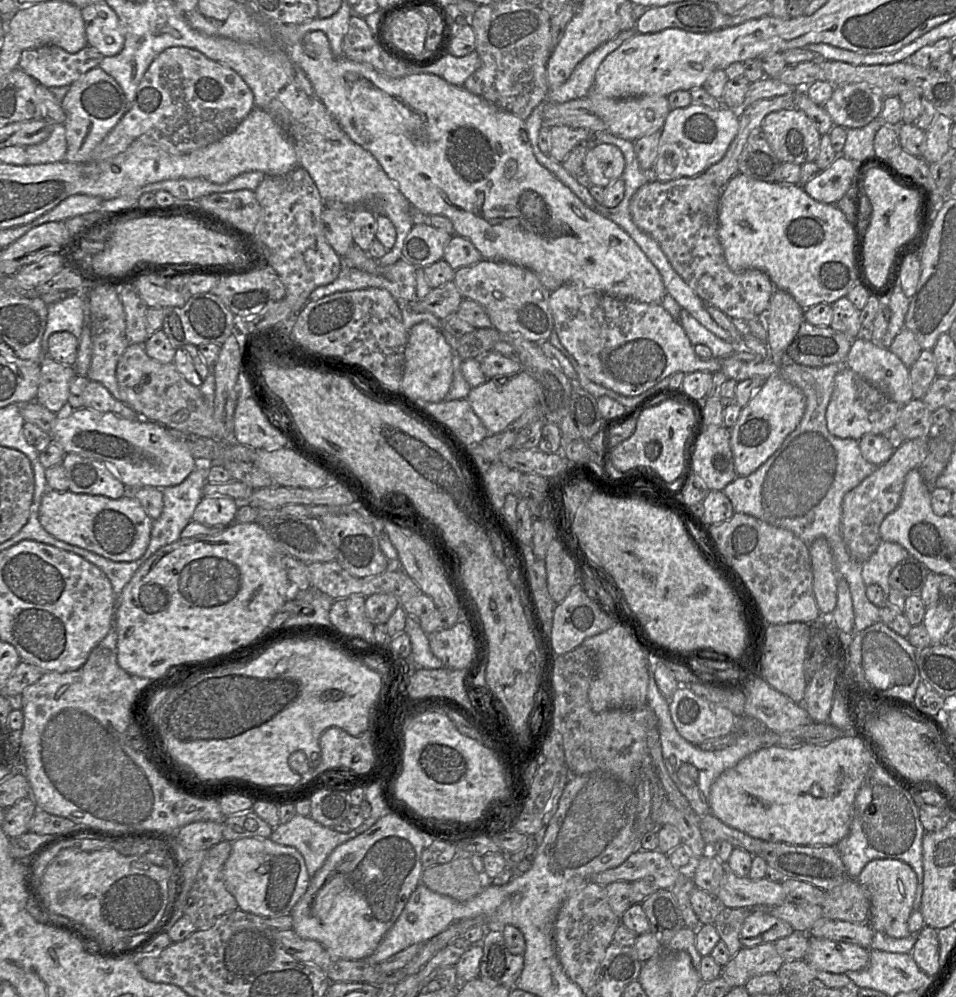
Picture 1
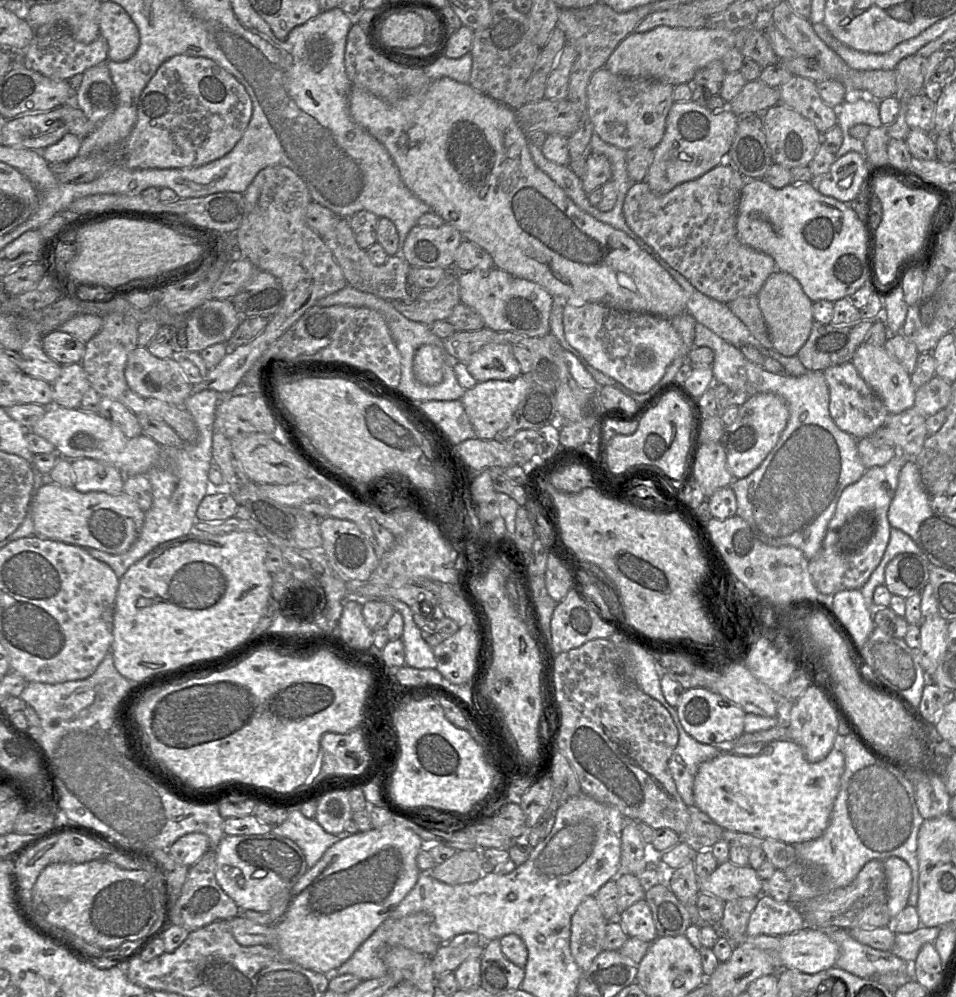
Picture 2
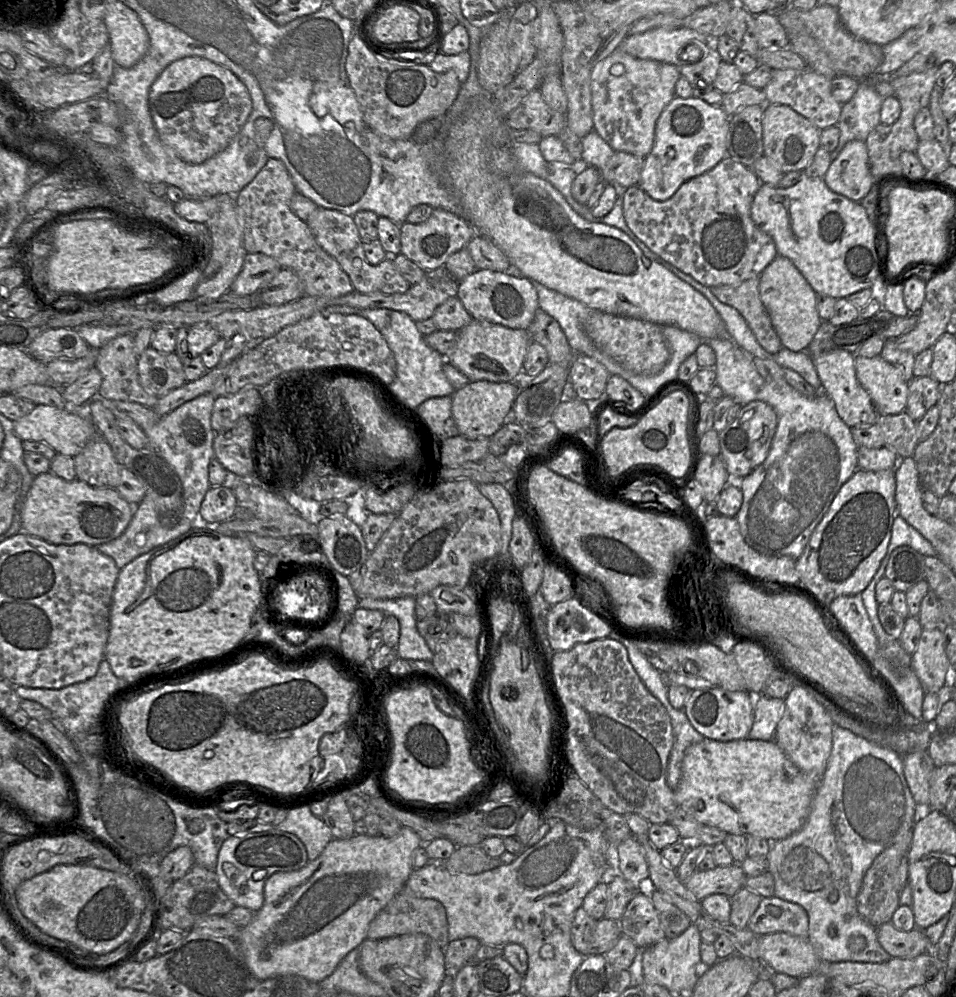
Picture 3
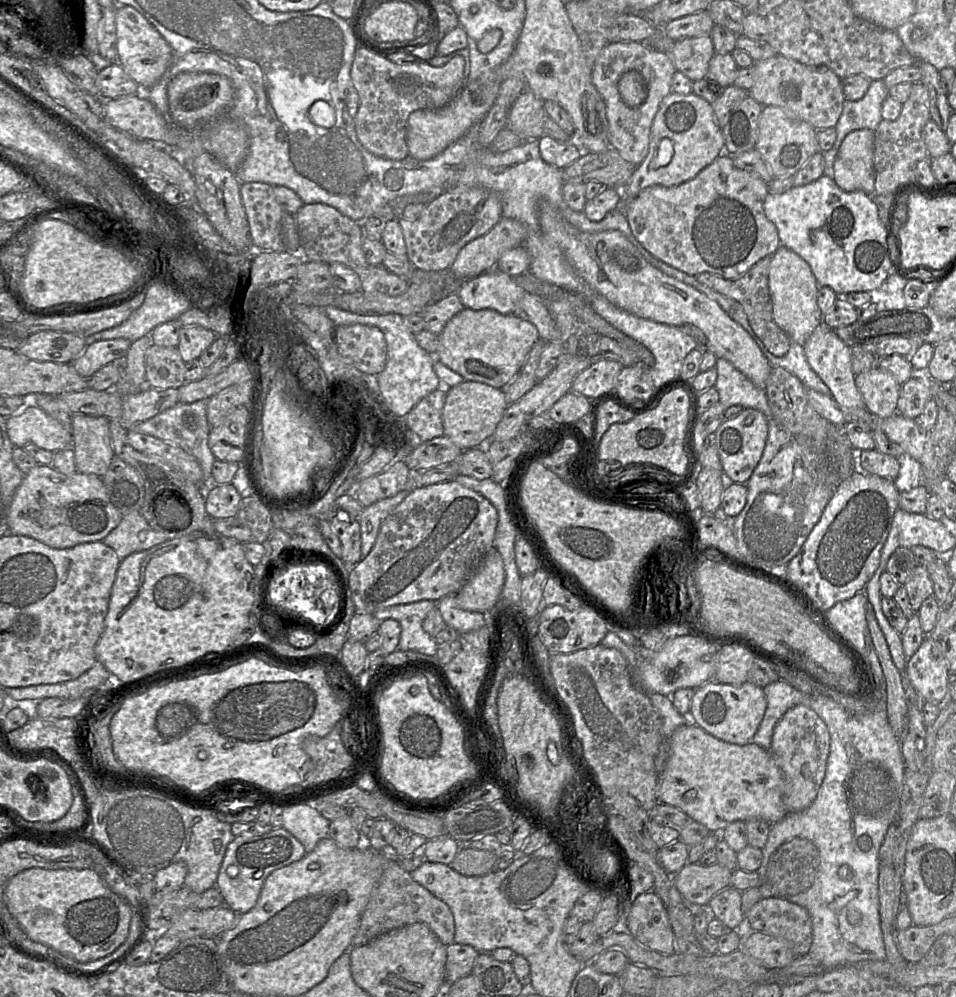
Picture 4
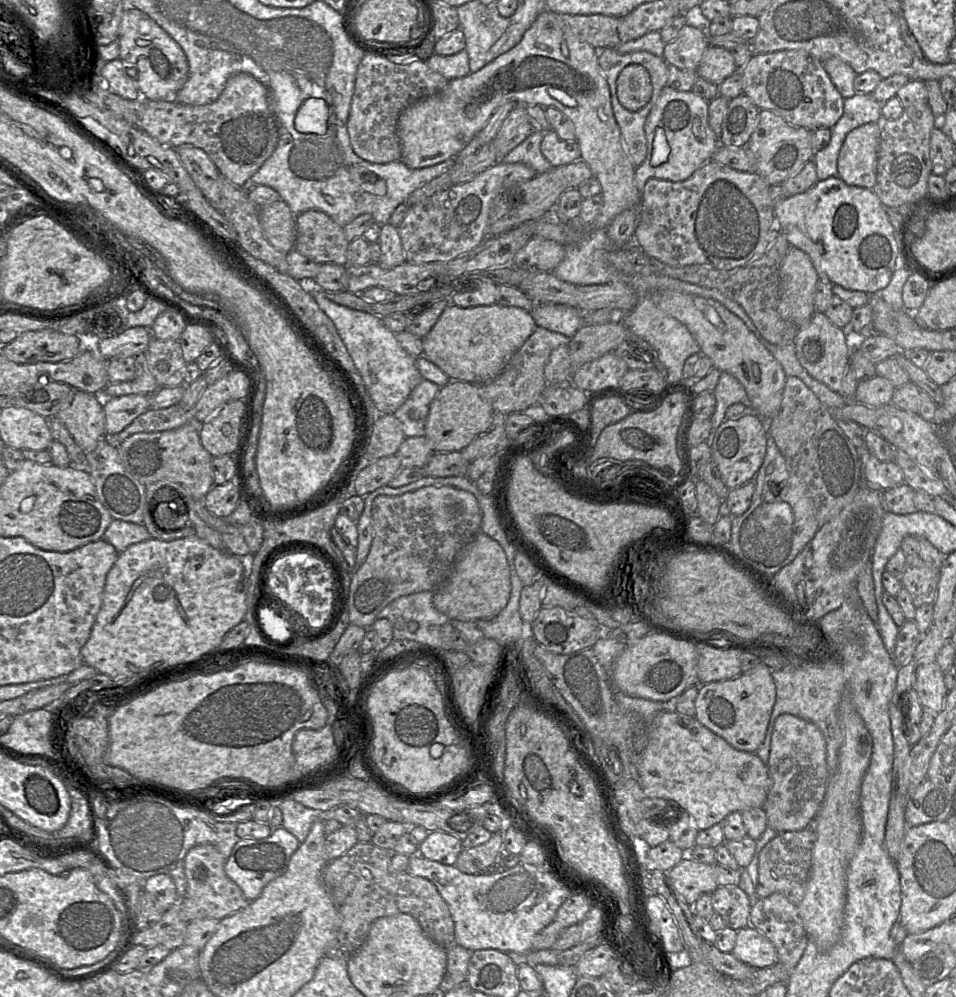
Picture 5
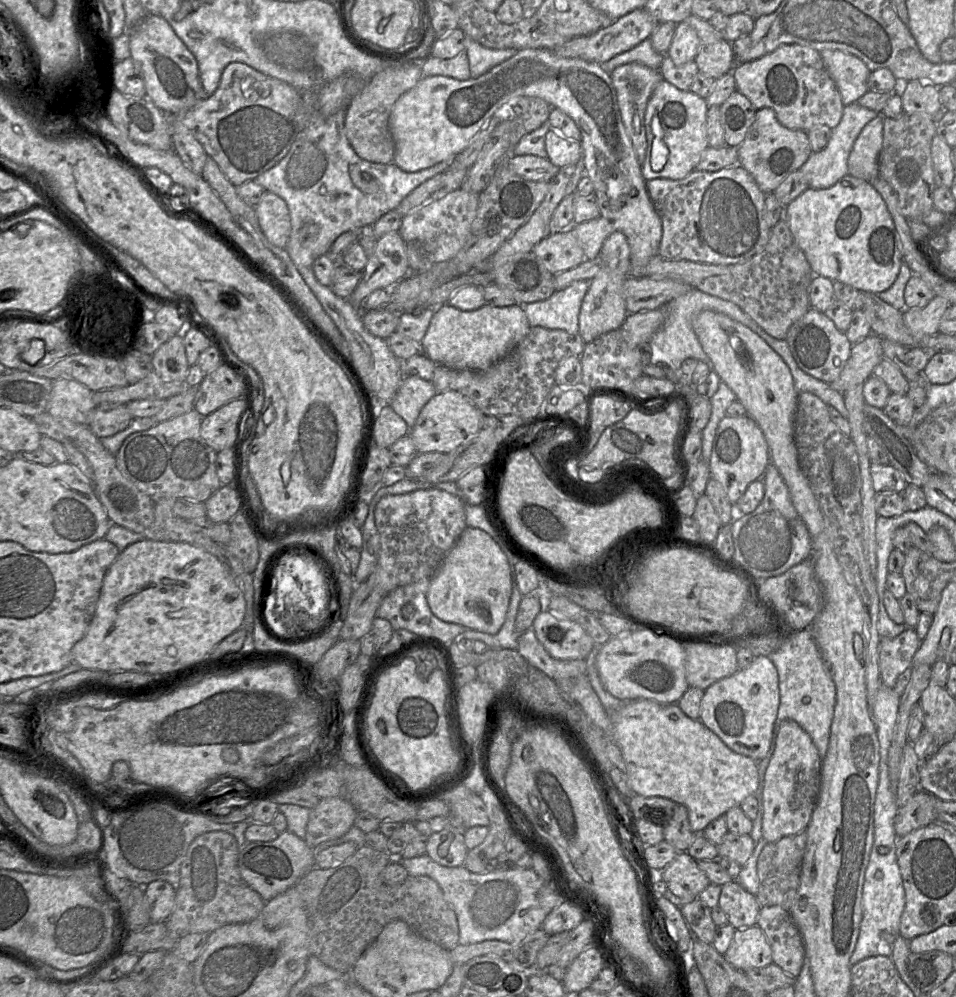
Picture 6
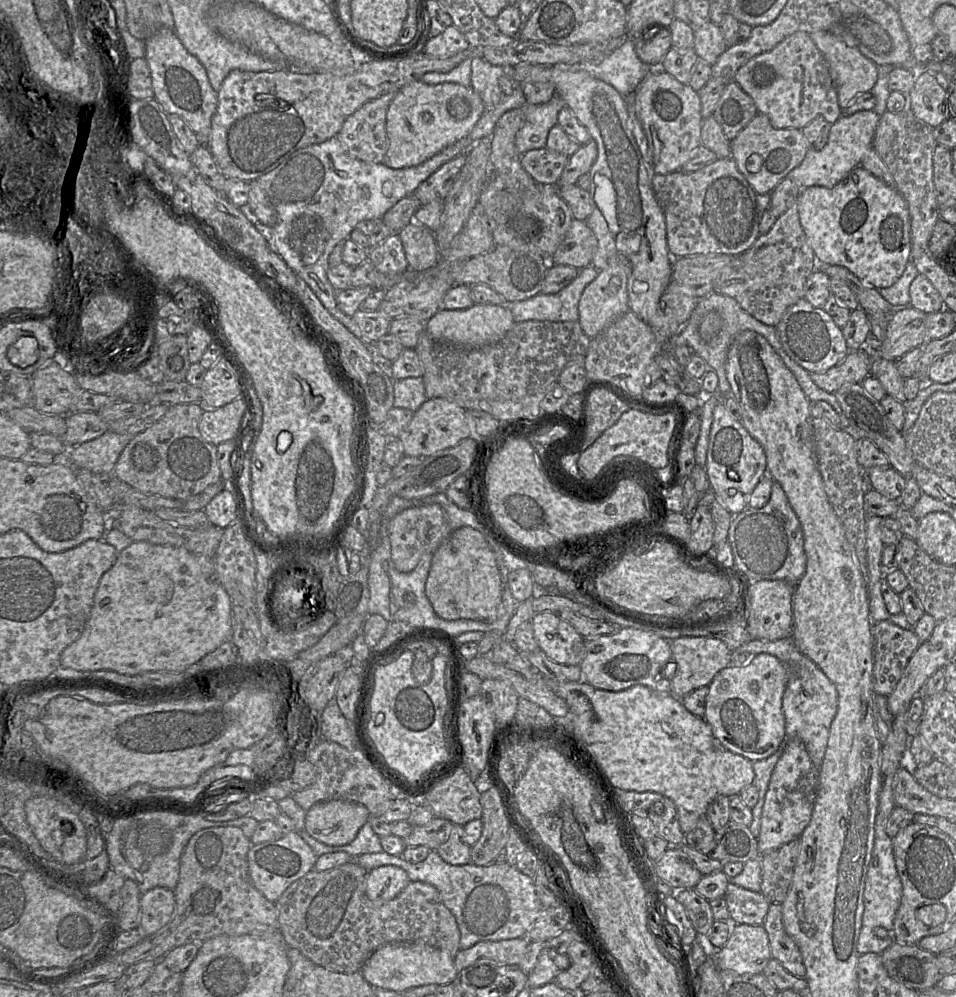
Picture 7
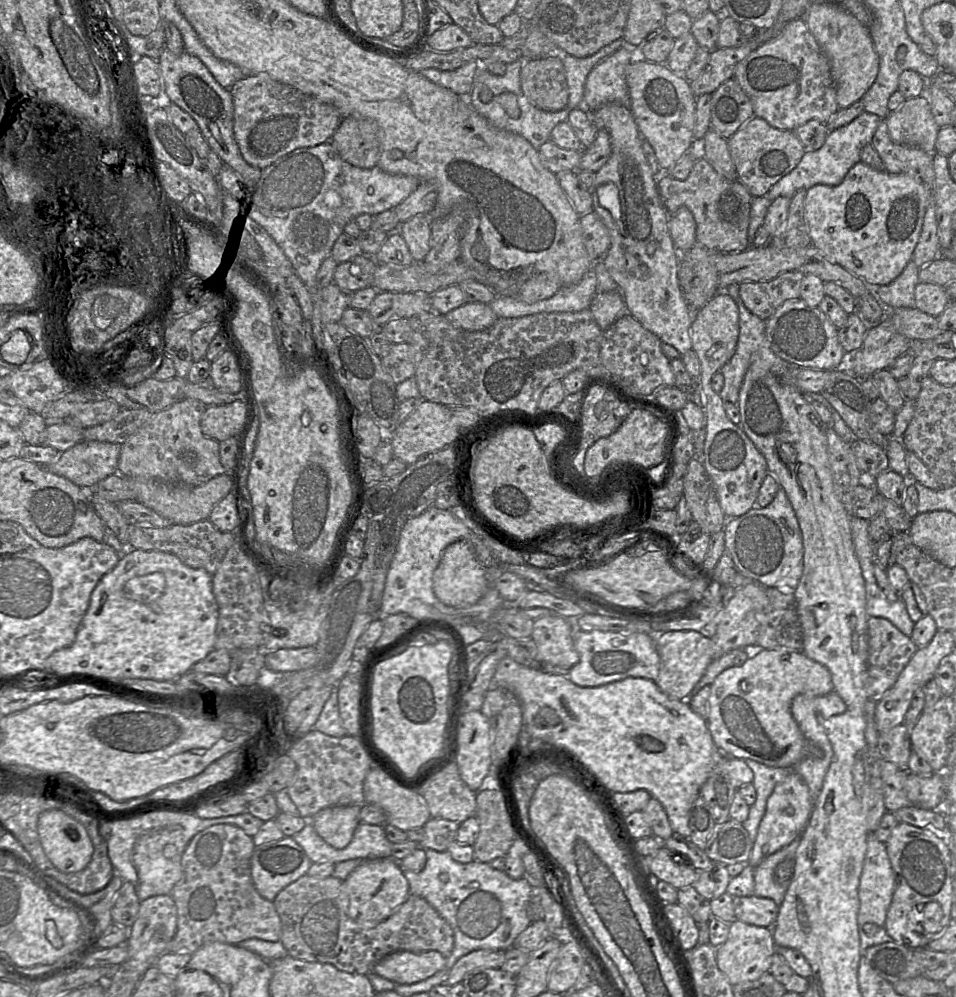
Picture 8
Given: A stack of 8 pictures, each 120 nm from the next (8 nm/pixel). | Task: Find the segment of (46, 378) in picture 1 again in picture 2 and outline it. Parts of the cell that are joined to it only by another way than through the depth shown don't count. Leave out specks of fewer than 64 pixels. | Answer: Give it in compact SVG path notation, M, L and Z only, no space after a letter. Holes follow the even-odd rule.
M81 363L62 366L59 377L49 383L53 390L53 405L64 408L80 408L83 394L91 387Z

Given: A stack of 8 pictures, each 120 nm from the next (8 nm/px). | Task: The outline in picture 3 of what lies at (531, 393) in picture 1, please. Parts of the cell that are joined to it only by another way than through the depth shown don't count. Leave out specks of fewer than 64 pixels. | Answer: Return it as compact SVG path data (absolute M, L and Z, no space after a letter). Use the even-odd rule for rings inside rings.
M470 381L455 390L452 397L452 415L459 434L469 439L490 438L509 419L509 411L519 393L515 382Z

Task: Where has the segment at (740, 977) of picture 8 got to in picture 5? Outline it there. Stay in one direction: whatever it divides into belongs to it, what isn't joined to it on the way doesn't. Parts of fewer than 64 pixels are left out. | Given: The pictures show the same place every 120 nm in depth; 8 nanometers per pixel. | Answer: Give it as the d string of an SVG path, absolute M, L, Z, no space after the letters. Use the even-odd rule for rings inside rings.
M751 925L737 930L736 943L731 954L737 960L755 969L778 963L774 945L762 932Z

